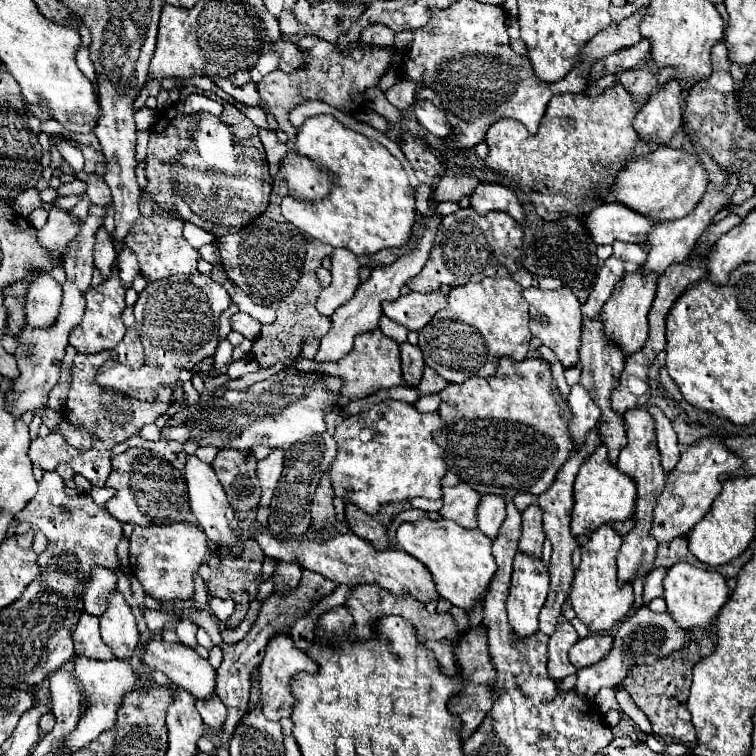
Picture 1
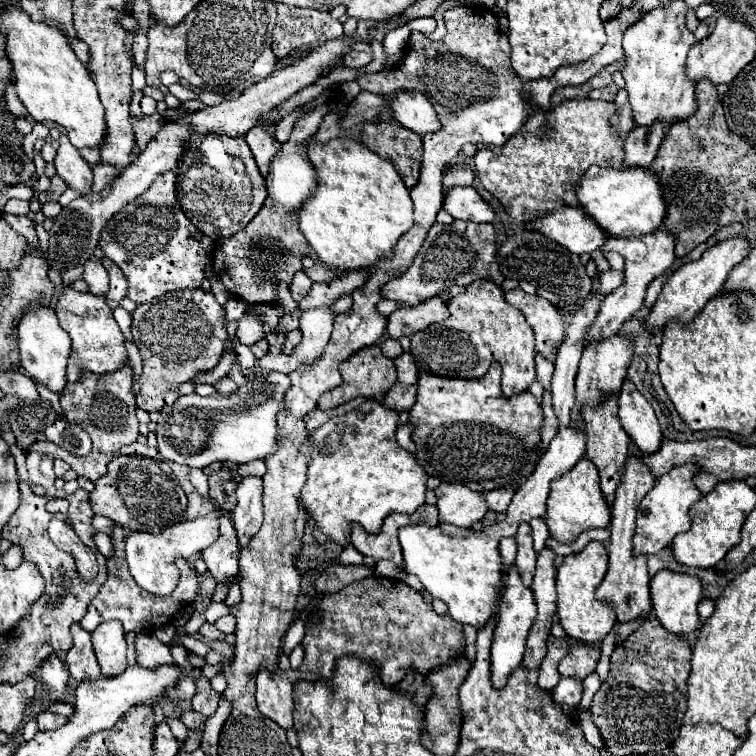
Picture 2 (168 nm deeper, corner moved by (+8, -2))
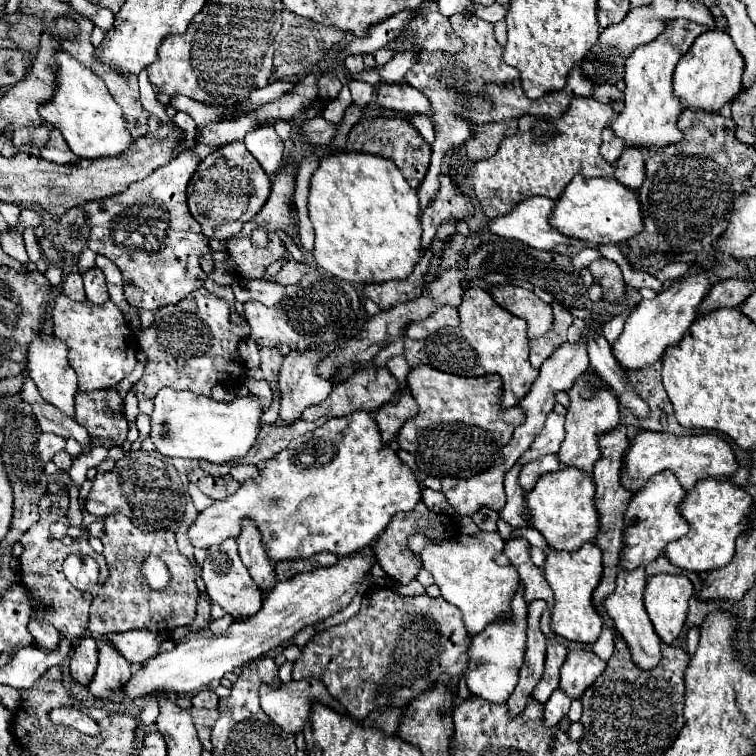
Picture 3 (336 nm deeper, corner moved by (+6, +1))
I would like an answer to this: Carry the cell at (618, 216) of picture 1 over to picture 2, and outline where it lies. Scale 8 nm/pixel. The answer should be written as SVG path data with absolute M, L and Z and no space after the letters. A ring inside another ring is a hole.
M556 208L552 214L544 214L542 218L528 222L526 228L548 236L548 240L568 248L574 254L594 252L608 240L608 236L592 224L580 208Z

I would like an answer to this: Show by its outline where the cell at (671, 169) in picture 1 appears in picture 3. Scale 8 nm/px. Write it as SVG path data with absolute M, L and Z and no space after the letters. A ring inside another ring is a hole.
M574 177L570 185L564 189L562 197L556 201L556 209L552 213L550 223L564 235L590 241L596 245L620 245L638 235L644 229L642 207L638 201L638 193L626 185L618 185L616 179L604 177Z

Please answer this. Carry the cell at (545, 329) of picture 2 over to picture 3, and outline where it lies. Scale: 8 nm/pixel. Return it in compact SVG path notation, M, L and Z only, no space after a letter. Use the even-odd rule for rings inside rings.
M500 285L492 289L494 301L508 309L512 315L524 319L528 323L528 339L538 339L550 331L554 325L552 307L538 299L532 291L512 285Z

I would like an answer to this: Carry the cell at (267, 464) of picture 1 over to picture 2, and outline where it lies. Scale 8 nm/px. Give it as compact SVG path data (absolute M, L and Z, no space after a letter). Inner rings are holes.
M254 476L242 478L236 496L238 504L232 510L232 522L238 534L238 544L244 548L262 524L262 480Z

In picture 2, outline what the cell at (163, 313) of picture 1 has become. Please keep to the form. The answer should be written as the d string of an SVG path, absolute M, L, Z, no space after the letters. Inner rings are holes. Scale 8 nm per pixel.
M202 288L170 292L136 308L132 314L132 334L144 362L142 388L136 396L138 408L158 412L180 396L178 386L182 382L190 382L198 372L212 370L220 362L228 340L224 316L224 306L216 302L212 292L204 292Z

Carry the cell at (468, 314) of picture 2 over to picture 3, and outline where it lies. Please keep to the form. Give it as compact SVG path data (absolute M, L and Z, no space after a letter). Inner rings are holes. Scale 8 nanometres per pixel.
M472 285L464 291L458 313L460 313L458 327L446 327L426 339L424 345L426 345L426 355L430 365L444 373L454 373L464 377L498 373L504 379L502 405L506 407L518 405L538 377L538 369L534 369L528 361L526 321L502 309L496 301L492 301L492 295L478 285Z

